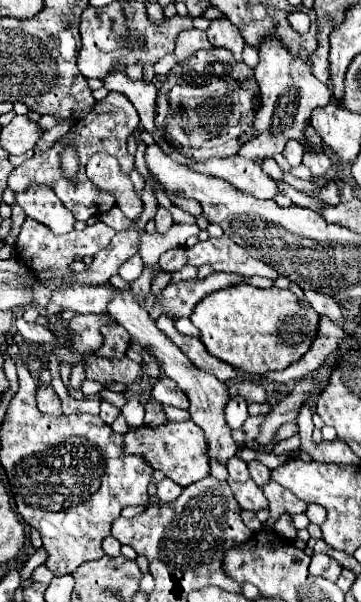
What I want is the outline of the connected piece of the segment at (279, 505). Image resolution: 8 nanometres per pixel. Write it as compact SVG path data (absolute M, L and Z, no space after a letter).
M273 479L267 485L263 485L261 489L263 489L265 497L269 499L269 519L267 519L269 527L273 527L283 513L295 515L295 513L305 513L305 509L307 509L307 505L303 501L299 501L299 497L295 497L289 489L283 489Z

